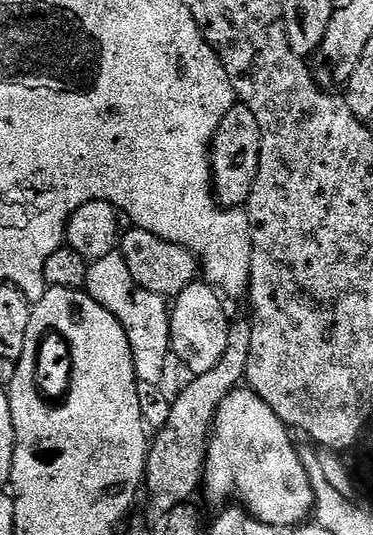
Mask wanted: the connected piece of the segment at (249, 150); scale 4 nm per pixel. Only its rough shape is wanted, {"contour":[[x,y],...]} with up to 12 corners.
{"contour":[[249,107],[226,111],[210,152],[219,206],[249,203],[262,128]]}

